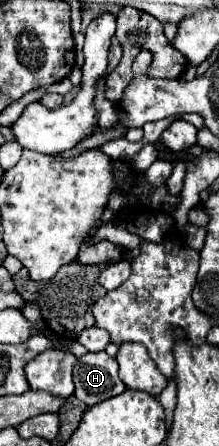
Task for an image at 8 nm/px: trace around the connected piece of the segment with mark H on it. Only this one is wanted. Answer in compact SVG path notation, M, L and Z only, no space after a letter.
M105 351L87 353L79 357L73 369L73 383L73 395L89 407L109 397L115 397L127 389L117 375L117 361Z

